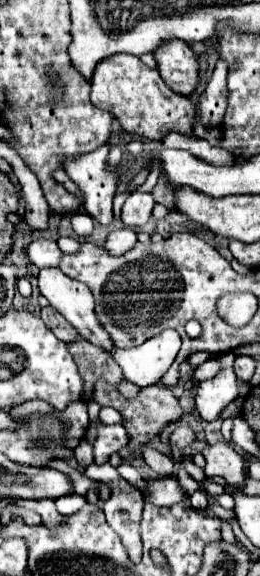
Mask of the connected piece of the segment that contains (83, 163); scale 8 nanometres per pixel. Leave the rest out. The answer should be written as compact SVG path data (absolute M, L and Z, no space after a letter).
M107 143L97 151L79 155L75 159L67 159L63 163L65 173L81 189L85 197L83 207L93 219L97 219L103 225L113 221L111 203L117 191L119 171L121 171L121 169L107 167L109 151L111 151L111 145Z

